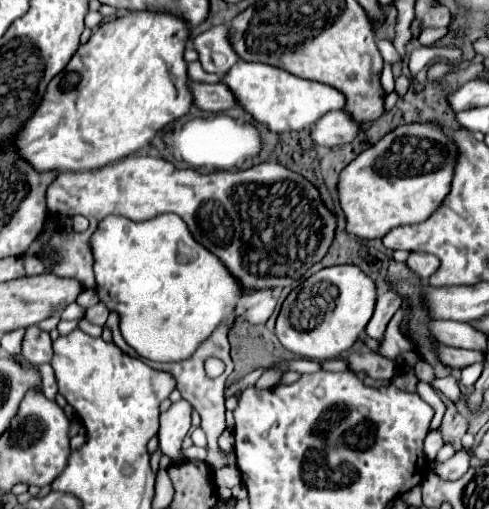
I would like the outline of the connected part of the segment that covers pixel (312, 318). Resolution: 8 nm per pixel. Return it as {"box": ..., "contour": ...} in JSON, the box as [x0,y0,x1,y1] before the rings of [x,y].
{"box":[276,266,376,362],"contour":[[[330,266],[288,294],[276,320],[276,336],[286,350],[300,358],[316,362],[332,360],[352,348],[372,318],[374,304],[376,284],[358,266]]]}

